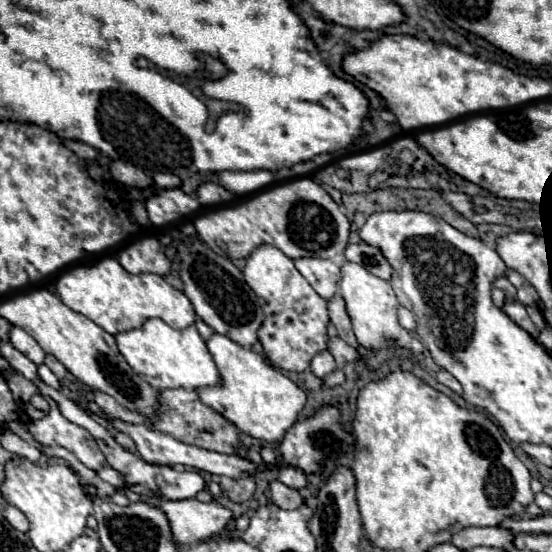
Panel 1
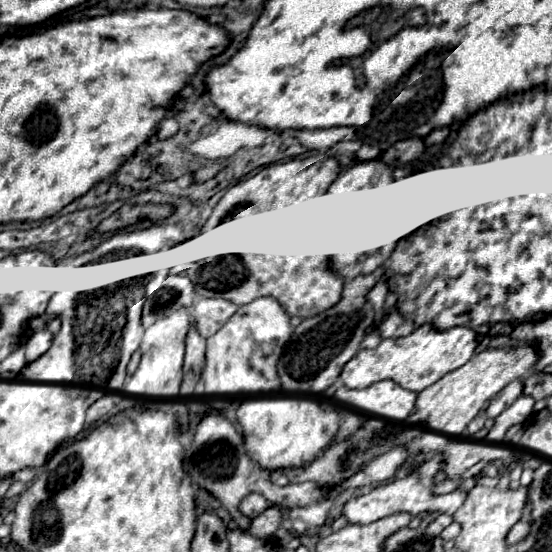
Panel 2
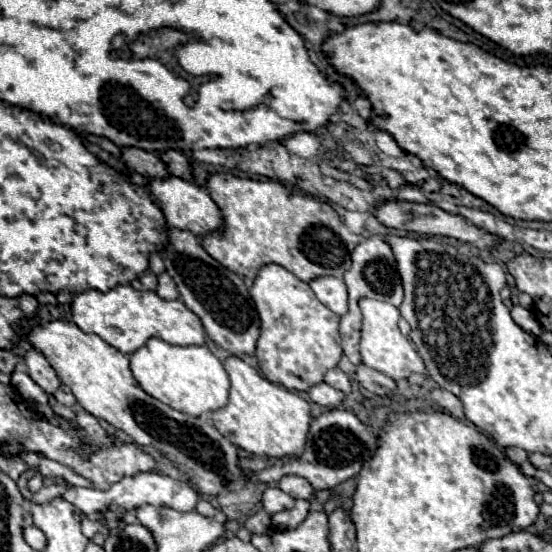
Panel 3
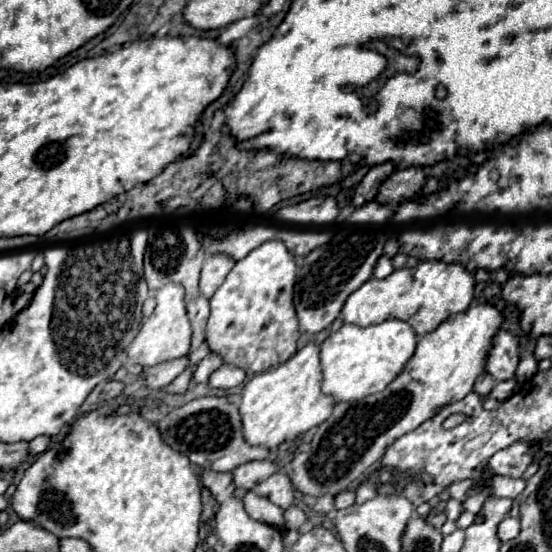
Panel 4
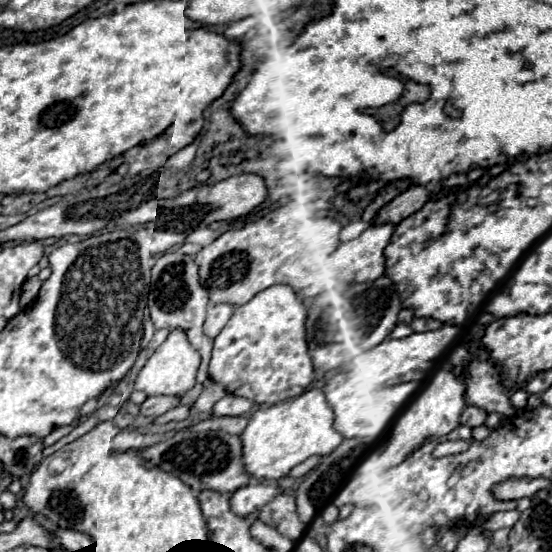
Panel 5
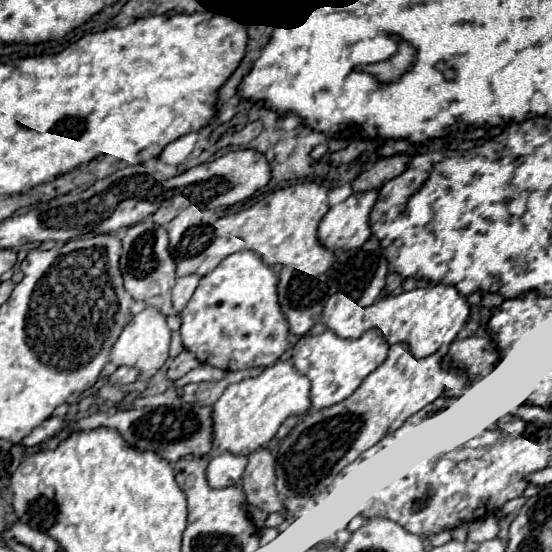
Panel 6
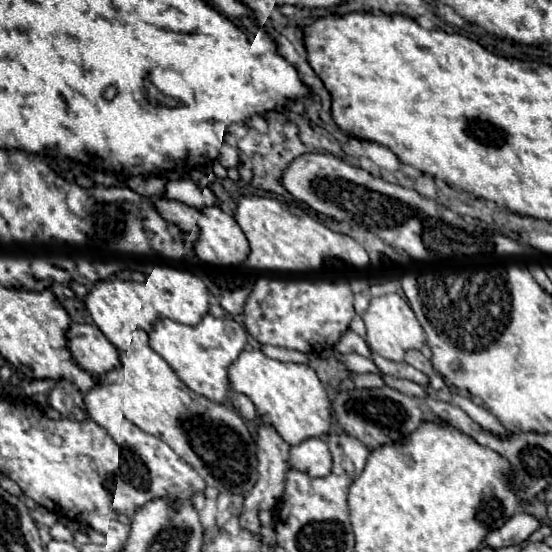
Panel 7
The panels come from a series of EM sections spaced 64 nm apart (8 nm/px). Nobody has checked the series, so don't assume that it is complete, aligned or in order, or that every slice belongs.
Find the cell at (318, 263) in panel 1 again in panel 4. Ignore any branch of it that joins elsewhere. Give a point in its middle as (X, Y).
(213, 271)

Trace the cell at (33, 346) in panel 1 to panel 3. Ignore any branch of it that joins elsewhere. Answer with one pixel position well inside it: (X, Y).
(42, 373)

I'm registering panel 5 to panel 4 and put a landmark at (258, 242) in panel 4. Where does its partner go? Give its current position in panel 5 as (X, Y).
(268, 285)

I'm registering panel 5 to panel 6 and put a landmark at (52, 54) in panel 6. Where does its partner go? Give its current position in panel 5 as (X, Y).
(54, 38)

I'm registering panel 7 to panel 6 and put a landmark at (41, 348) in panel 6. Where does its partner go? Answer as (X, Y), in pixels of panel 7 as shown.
(493, 330)

